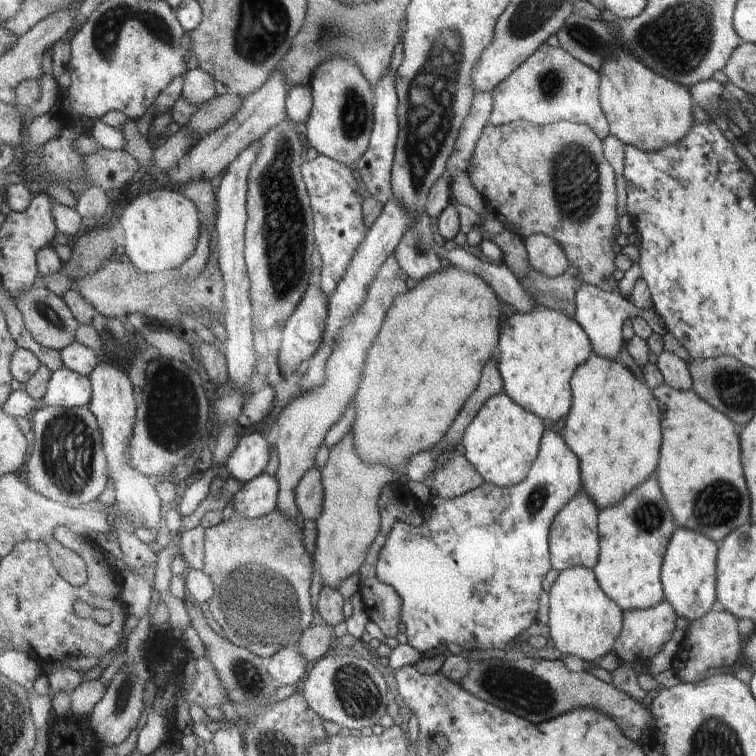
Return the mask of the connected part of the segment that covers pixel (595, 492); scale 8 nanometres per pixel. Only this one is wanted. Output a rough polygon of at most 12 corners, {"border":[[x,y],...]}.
{"border":[[594,352],[560,434],[599,511],[656,472],[659,403]]}

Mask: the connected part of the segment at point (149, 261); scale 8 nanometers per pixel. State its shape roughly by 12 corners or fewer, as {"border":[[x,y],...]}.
{"border":[[174,188],[122,212],[126,252],[147,276],[199,250],[199,208]]}

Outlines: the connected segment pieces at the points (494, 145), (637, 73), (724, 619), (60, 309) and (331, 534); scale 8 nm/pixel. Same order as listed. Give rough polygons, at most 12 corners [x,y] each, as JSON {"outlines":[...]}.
{"outlines":[[[488,122],[468,171],[520,239],[618,290],[615,173],[590,127]],[[610,46],[599,71],[609,134],[656,151],[694,122],[688,88]],[[710,610],[690,621],[691,652],[674,672],[698,683],[710,668],[742,659],[738,619]],[[26,290],[17,306],[44,347],[64,351],[81,323],[65,299]],[[351,430],[323,468],[314,560],[324,587],[360,574],[401,481]]]}

